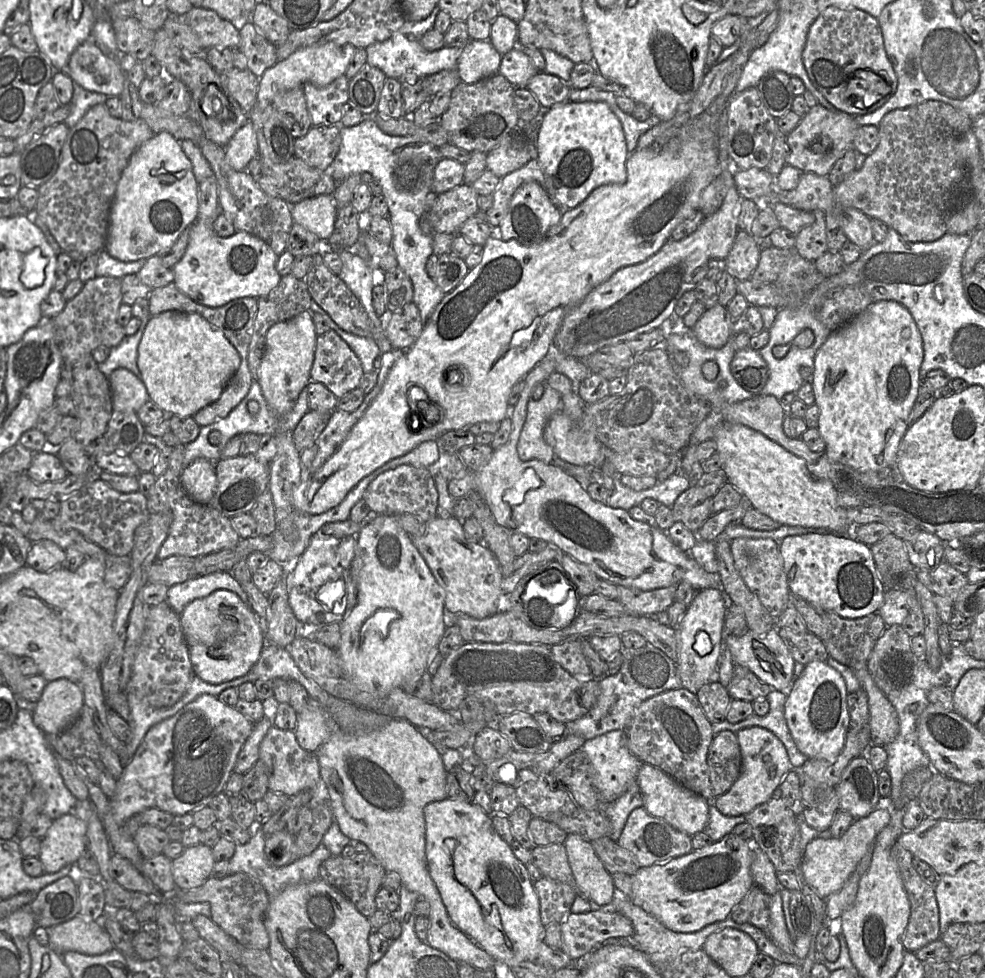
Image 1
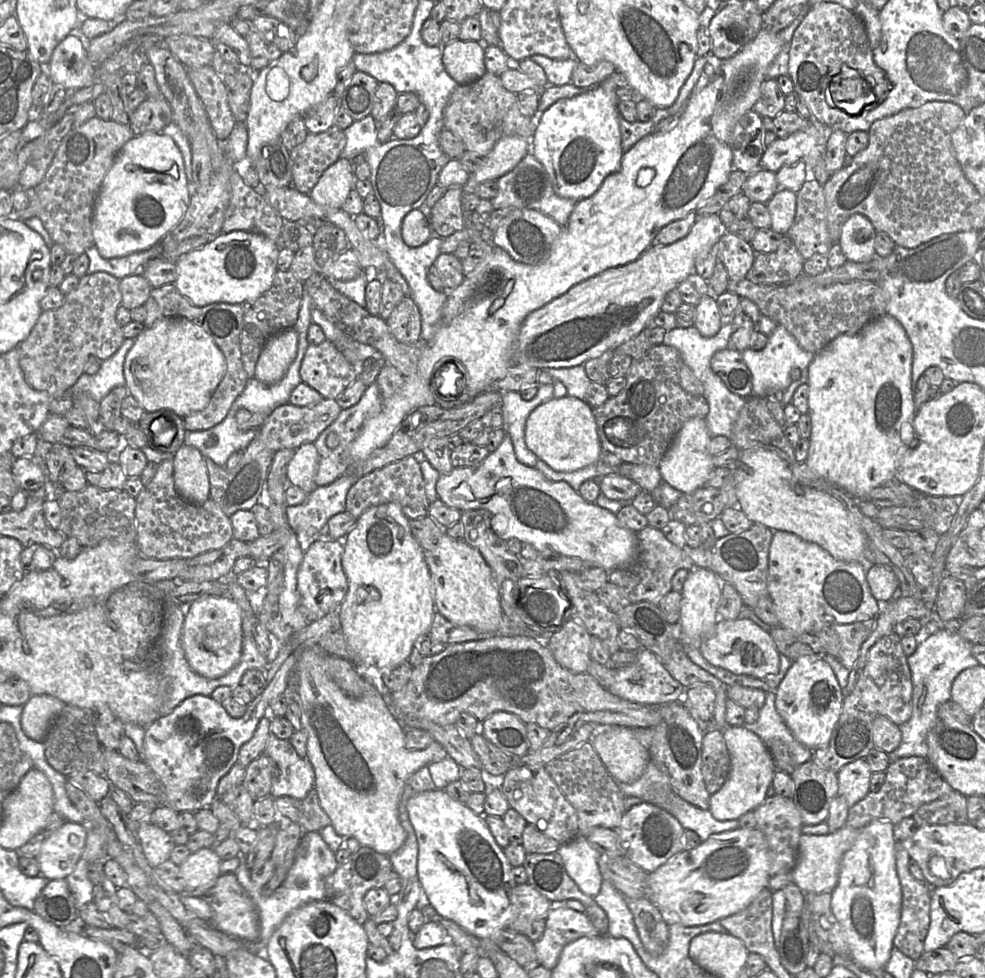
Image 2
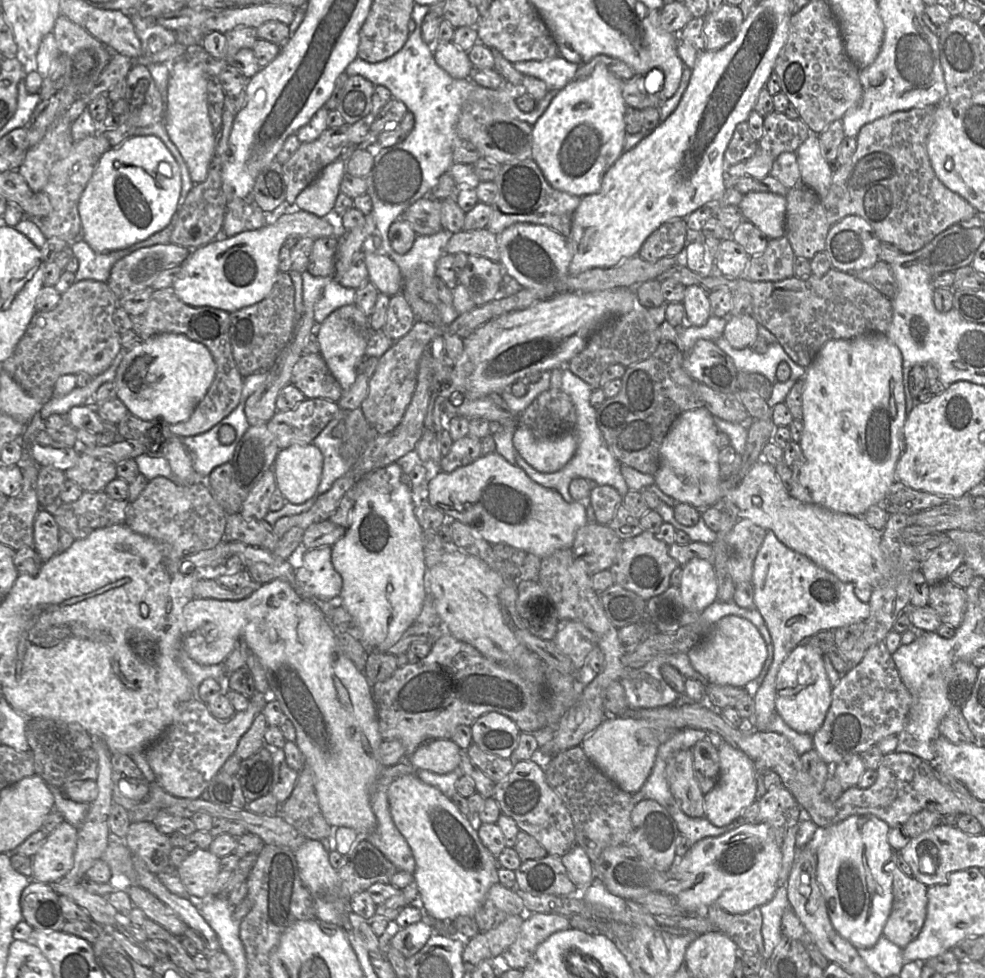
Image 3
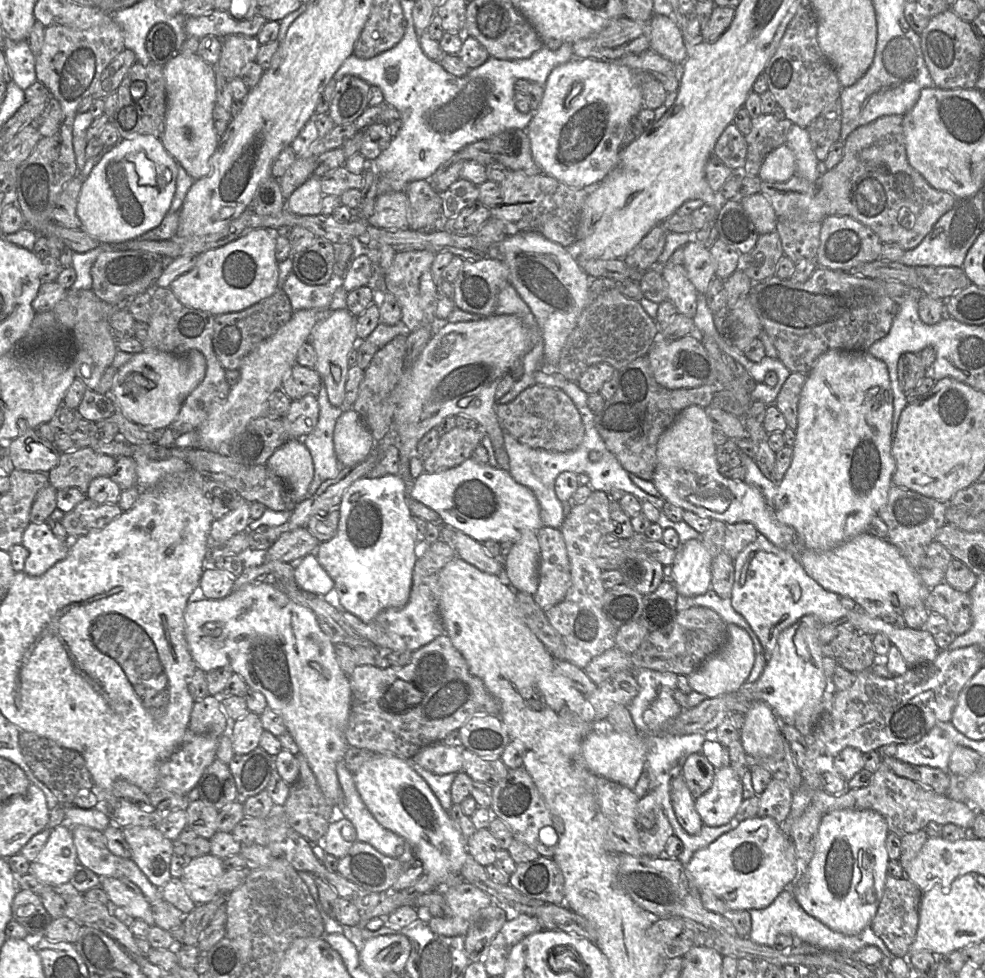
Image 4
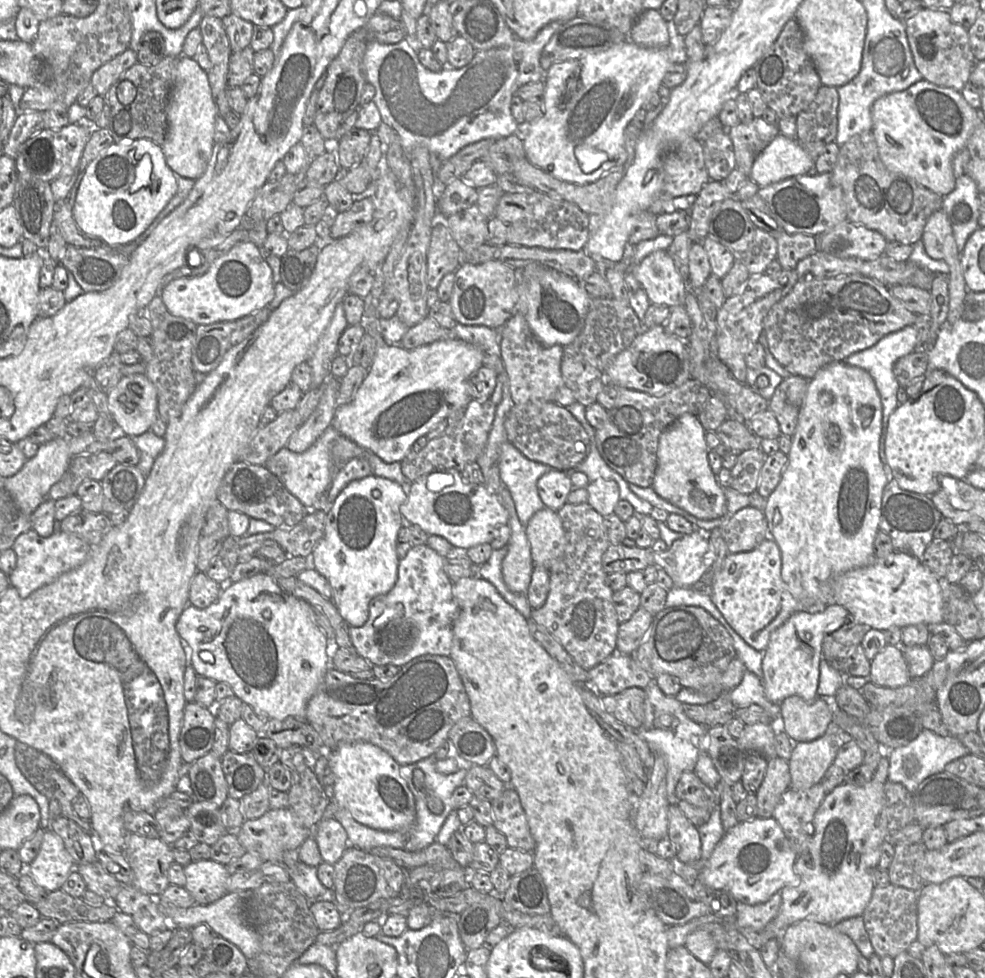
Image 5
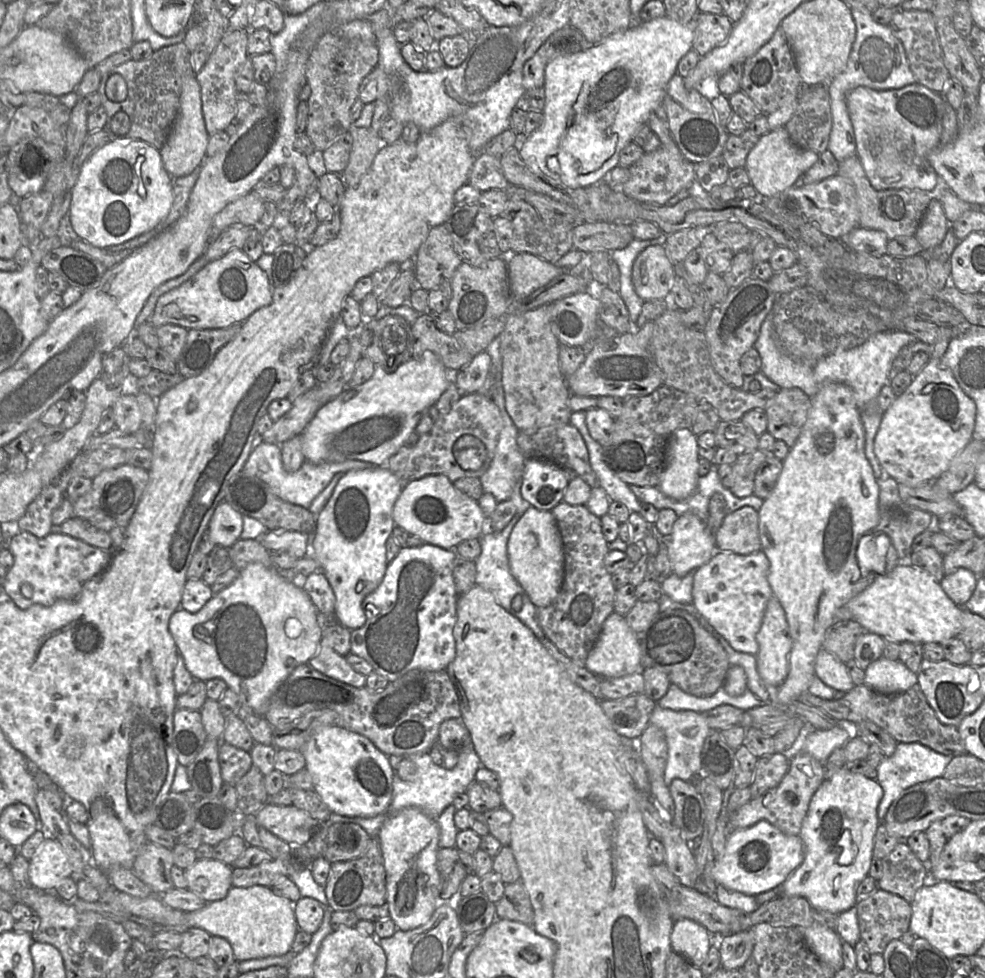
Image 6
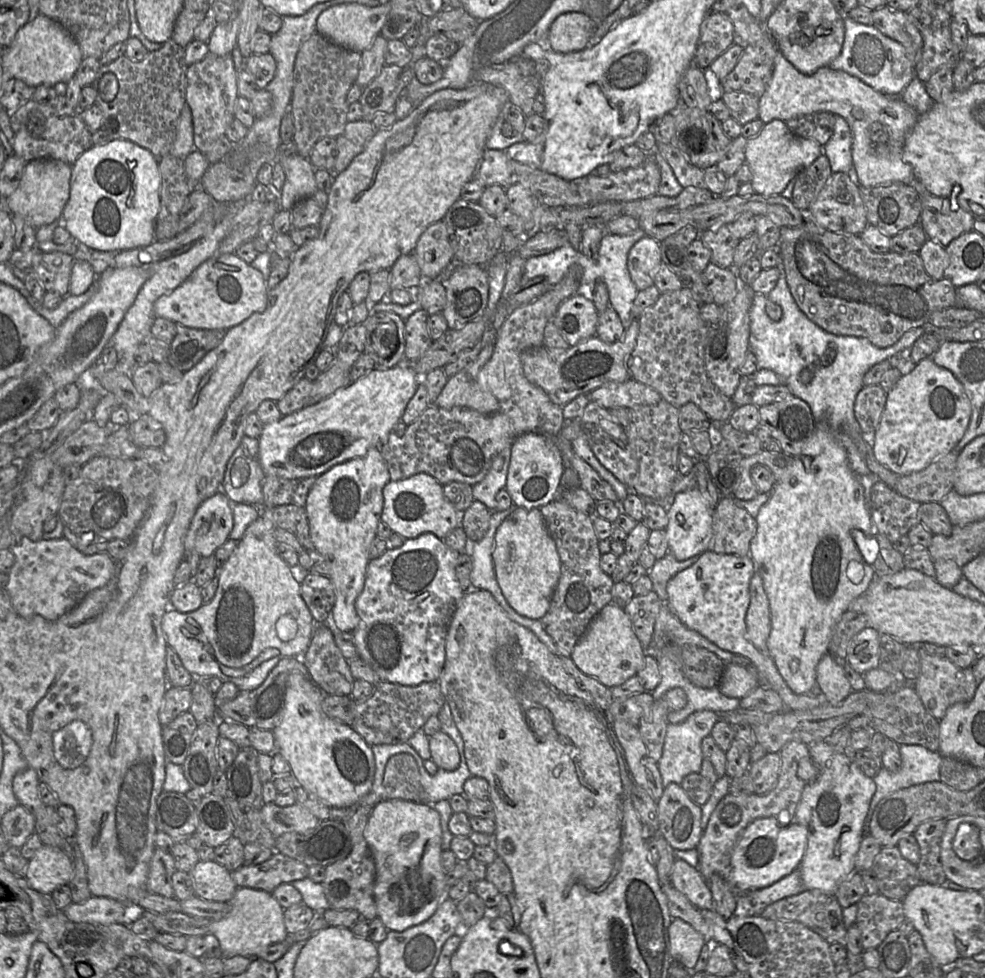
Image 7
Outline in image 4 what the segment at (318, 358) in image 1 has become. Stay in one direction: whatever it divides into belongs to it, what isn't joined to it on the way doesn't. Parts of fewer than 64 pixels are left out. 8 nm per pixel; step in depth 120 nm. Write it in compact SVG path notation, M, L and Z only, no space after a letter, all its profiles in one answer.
M298 363L287 371L282 381L282 389L292 401L307 395L317 396L322 386L322 379L316 369L301 366Z

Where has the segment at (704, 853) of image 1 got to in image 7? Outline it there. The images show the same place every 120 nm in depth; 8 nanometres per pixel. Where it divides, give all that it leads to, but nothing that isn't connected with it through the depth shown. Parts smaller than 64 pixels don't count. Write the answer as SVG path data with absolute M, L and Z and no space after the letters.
M776 818L754 820L740 834L731 859L733 883L742 891L766 888L797 869L804 857L808 844L808 830L794 821L781 825Z

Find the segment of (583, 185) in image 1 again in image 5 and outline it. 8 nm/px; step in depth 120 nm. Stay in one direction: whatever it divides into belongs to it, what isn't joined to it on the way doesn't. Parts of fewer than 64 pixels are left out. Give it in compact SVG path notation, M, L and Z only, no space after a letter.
M626 40L609 49L582 58L556 62L544 76L542 114L529 124L523 141L526 158L553 177L578 185L600 179L626 160L623 132L636 112L657 92L666 73L677 65L671 48L648 48Z

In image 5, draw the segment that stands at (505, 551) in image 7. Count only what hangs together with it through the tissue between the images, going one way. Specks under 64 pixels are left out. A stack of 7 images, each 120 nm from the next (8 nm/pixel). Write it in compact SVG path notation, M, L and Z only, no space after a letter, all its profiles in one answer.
M547 507L537 511L531 517L525 528L531 546L531 556L534 565L542 566L550 570L553 563L563 555L567 542L562 522L557 511Z

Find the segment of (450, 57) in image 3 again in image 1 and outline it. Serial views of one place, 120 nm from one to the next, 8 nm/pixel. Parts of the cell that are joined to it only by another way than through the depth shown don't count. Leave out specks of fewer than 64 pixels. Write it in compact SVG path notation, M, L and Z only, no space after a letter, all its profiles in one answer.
M471 39L461 50L456 69L463 83L476 83L498 73L502 55L489 40Z

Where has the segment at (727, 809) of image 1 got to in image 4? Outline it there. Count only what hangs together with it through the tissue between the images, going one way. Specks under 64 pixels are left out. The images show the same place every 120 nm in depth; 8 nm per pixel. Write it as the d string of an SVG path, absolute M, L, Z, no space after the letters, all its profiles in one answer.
M728 765L716 769L710 789L695 799L703 823L716 827L729 823L744 800L740 777Z

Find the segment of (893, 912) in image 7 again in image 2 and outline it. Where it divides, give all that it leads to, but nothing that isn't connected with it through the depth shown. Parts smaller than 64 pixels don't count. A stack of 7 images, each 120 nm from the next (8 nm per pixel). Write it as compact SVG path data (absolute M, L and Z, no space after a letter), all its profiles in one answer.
M896 842L894 846L896 870L902 889L902 907L900 924L894 937L894 946L906 956L917 960L924 952L924 941L930 926L931 891L926 881L918 881L909 871L910 856L903 847L902 842Z

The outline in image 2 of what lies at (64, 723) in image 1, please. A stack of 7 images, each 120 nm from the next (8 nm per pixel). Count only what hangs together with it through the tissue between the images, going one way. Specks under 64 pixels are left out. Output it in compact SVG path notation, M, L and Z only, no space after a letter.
M34 695L23 706L21 725L31 739L43 741L55 718L67 706L63 701L50 695Z

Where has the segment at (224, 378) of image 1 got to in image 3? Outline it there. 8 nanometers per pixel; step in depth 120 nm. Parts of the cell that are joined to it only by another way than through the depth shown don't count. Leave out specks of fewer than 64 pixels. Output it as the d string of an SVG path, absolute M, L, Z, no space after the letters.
M161 333L142 340L128 351L120 363L115 383L117 398L128 408L131 415L142 420L161 419L167 424L187 420L197 404L204 398L216 375L216 364L208 348L184 334Z

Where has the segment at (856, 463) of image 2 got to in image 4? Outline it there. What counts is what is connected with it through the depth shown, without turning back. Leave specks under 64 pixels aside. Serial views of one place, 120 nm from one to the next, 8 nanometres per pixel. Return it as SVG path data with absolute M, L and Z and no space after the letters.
M828 350L809 371L798 403L792 462L773 499L777 519L793 527L808 548L827 551L866 532L871 520L885 506L896 467L892 455L893 411L887 365L867 350Z

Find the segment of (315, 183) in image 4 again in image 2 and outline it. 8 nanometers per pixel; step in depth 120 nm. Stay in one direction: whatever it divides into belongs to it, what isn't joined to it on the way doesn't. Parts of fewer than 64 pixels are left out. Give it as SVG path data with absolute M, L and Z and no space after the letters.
M339 158L329 166L309 193L318 205L339 209L354 188L352 160Z

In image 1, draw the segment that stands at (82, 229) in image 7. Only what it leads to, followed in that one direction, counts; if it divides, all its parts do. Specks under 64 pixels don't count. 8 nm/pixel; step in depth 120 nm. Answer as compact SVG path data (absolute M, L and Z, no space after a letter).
M166 131L154 134L136 149L121 174L110 208L104 250L119 261L132 262L158 255L160 251L172 246L181 232L197 217L198 185L191 162L180 142Z

